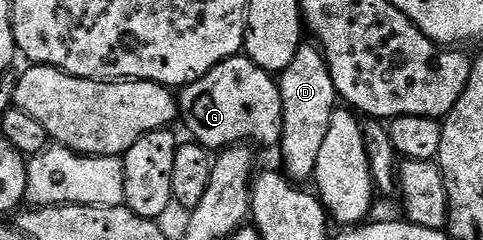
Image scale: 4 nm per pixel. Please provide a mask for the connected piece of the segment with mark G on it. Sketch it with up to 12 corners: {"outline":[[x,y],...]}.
{"outline":[[223,60],[179,90],[192,141],[220,152],[276,147],[270,73]]}

